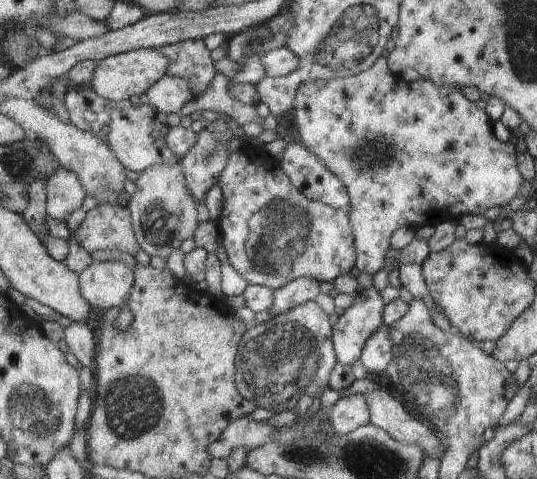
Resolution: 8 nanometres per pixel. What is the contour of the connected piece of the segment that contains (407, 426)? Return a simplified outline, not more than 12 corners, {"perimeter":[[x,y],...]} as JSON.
{"perimeter":[[385,391],[364,394],[370,422],[440,461],[448,448]]}

